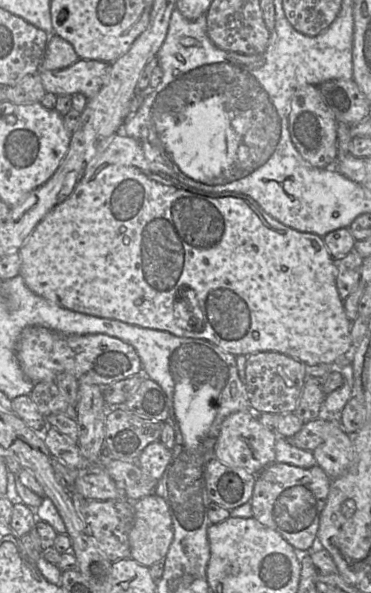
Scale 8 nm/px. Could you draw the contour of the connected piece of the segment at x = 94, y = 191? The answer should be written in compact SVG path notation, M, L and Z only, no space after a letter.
M116 134L109 139L86 169L71 195L55 206L34 228L19 249L20 276L36 295L68 310L101 318L116 319L143 328L167 331L177 337L204 339L235 357L259 352L278 352L306 365L333 365L353 350L351 323L336 287L336 267L324 239L300 232L268 215L249 196L232 191L203 191L154 168L141 145L132 137Z

